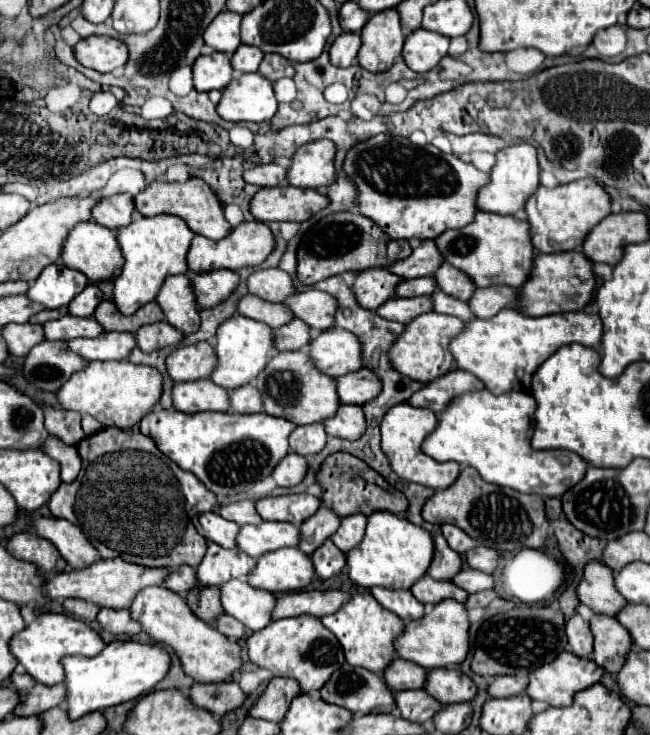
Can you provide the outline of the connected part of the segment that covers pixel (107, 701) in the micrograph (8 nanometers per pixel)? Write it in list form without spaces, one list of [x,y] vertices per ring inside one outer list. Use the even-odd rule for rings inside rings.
[[[112,641],[96,657],[72,655],[64,659],[66,689],[68,689],[68,715],[80,719],[92,711],[102,711],[112,705],[132,701],[146,695],[160,683],[170,669],[170,653],[158,645],[144,645],[138,641]]]

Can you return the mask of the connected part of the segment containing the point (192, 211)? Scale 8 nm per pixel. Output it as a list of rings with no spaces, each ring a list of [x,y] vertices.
[[[194,177],[186,183],[158,183],[158,181],[154,181],[152,185],[146,187],[146,191],[138,193],[134,197],[134,201],[136,201],[136,209],[144,217],[154,217],[154,215],[162,215],[162,213],[182,217],[196,235],[204,235],[212,241],[220,241],[232,231],[230,223],[224,217],[224,209],[222,209],[222,203],[218,201],[216,193],[198,177]]]

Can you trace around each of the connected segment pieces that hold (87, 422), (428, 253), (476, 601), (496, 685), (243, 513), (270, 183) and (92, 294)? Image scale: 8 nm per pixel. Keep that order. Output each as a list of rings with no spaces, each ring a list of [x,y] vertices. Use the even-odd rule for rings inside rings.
[[[86,415],[81,419],[81,425],[87,436],[93,435],[106,427],[90,415]]]
[[[422,241],[408,259],[394,263],[392,267],[388,267],[390,271],[394,271],[396,275],[404,277],[404,279],[414,279],[414,277],[428,277],[434,275],[438,271],[438,267],[444,263],[444,257],[440,255],[438,247],[434,241]]]
[[[482,591],[482,593],[476,593],[476,595],[470,595],[468,601],[466,601],[466,607],[472,609],[472,607],[488,607],[494,599],[498,599],[500,595],[496,591]]]
[[[500,675],[490,683],[488,693],[490,697],[512,697],[524,693],[526,685],[528,685],[526,675]]]
[[[238,501],[238,503],[230,503],[220,507],[218,511],[224,519],[230,519],[238,525],[258,525],[262,523],[262,517],[258,517],[256,505],[252,501]]]
[[[268,163],[268,165],[258,165],[250,171],[244,173],[244,181],[258,185],[258,187],[278,187],[278,185],[286,185],[286,169],[282,169],[276,163]]]
[[[88,285],[78,297],[74,297],[70,301],[70,313],[76,317],[92,317],[94,309],[98,307],[98,303],[102,301],[102,293],[96,285]]]

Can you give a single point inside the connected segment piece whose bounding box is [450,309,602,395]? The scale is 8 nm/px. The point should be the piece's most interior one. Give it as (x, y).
(505, 351)

